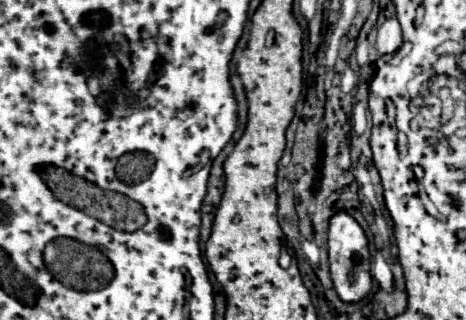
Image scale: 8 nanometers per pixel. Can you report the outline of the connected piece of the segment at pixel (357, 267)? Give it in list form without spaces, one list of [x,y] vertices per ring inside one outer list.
[[[340,211],[332,215],[330,227],[328,227],[328,255],[330,255],[330,273],[334,287],[342,301],[354,303],[368,295],[372,279],[370,279],[370,251],[368,251],[368,239],[364,229],[358,225],[358,221],[346,213]]]

